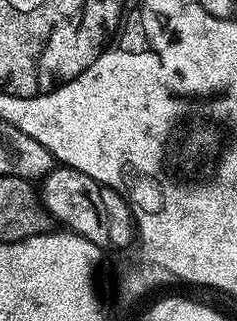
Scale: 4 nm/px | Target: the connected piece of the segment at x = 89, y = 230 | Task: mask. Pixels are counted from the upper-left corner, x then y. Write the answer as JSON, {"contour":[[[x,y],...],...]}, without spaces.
{"contour":[[[56,167],[41,182],[40,196],[47,213],[59,226],[101,246],[113,239],[118,227],[118,213],[122,198],[117,191],[100,184],[96,179],[69,167]]]}

